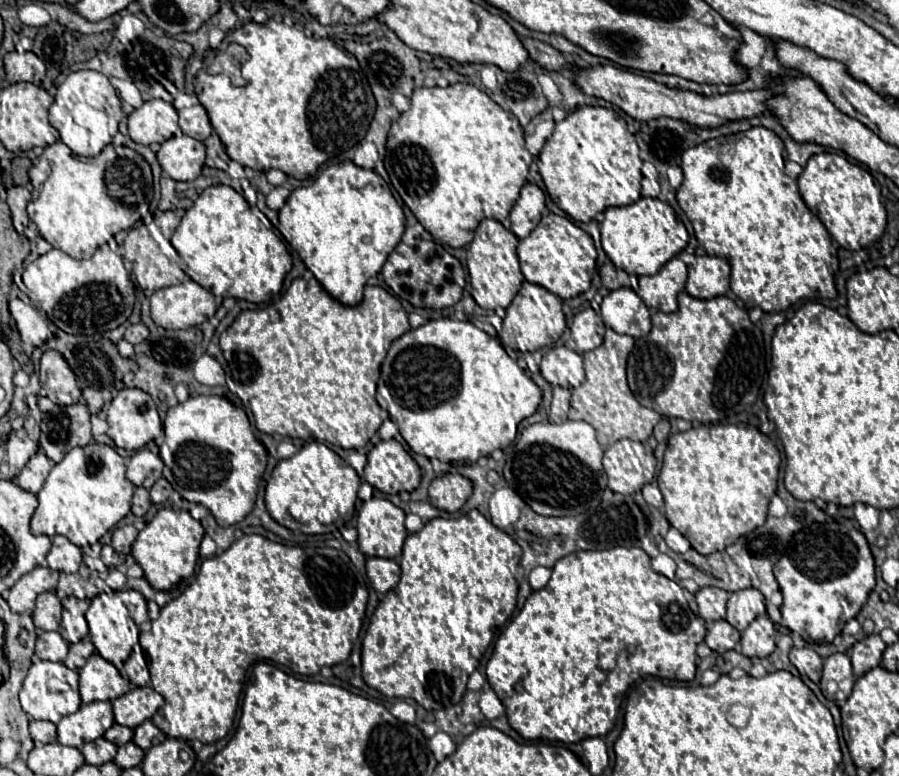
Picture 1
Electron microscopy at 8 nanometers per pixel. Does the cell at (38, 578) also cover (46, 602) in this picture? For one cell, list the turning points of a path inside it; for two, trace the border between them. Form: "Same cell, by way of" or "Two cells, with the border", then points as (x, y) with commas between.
Two cells, with the border (31, 613), (35, 610), (37, 597), (41, 593), (54, 591)

